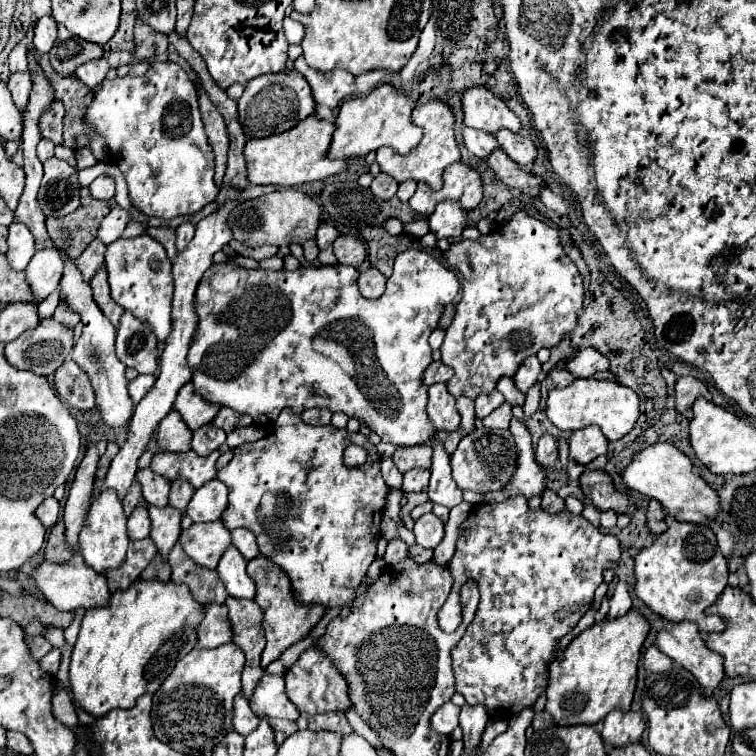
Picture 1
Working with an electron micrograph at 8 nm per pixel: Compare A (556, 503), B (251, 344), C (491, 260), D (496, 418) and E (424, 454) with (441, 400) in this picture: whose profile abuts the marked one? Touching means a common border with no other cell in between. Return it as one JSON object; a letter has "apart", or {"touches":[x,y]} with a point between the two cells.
{"A":"apart","B":{"touches":[428,413]},"C":{"touches":[449,392]},"D":"apart","E":"apart"}

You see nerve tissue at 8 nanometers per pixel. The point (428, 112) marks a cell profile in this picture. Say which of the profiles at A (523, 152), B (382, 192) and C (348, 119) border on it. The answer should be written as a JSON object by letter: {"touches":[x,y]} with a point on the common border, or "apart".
{"A":"apart","B":{"touches":[390,175]},"C":{"touches":[411,148]}}

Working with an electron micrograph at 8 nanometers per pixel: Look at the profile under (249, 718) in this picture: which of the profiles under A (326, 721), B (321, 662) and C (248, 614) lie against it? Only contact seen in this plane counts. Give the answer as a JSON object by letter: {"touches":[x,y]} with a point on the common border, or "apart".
{"A":"apart","B":"apart","C":{"touches":[245,696]}}

